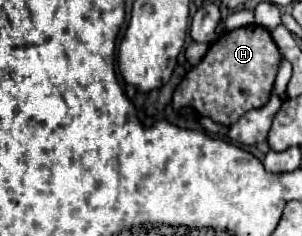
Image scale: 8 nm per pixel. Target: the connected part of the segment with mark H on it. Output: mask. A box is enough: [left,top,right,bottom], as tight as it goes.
[174,26,280,126]

